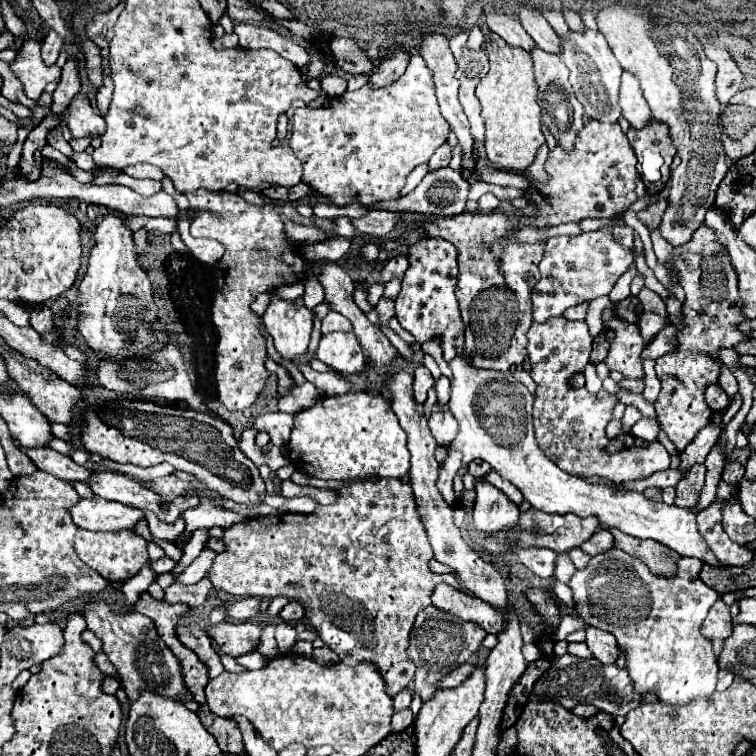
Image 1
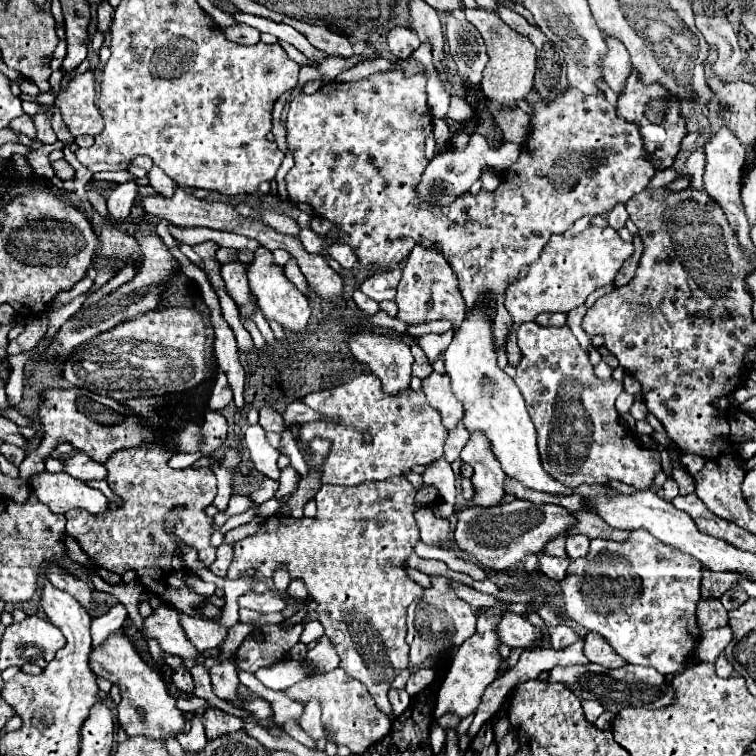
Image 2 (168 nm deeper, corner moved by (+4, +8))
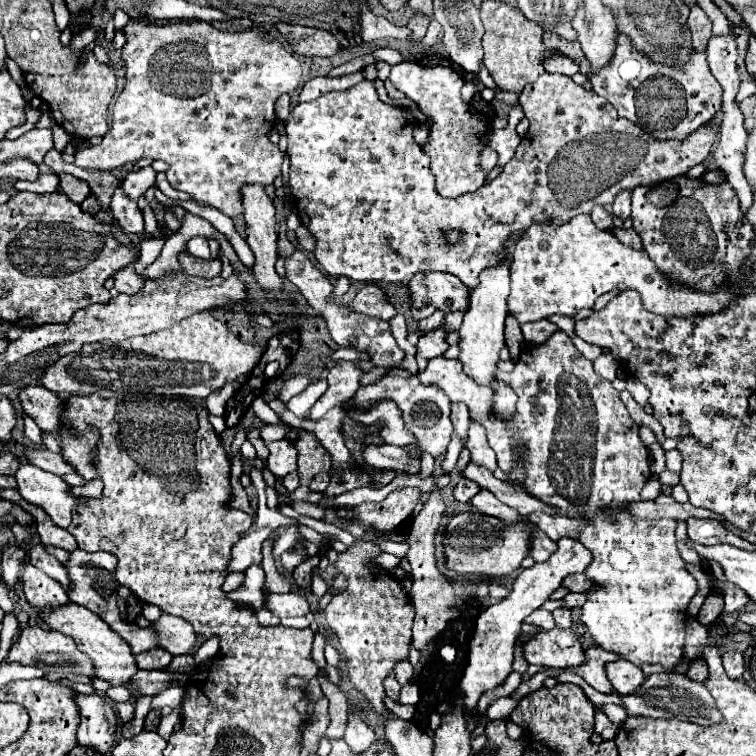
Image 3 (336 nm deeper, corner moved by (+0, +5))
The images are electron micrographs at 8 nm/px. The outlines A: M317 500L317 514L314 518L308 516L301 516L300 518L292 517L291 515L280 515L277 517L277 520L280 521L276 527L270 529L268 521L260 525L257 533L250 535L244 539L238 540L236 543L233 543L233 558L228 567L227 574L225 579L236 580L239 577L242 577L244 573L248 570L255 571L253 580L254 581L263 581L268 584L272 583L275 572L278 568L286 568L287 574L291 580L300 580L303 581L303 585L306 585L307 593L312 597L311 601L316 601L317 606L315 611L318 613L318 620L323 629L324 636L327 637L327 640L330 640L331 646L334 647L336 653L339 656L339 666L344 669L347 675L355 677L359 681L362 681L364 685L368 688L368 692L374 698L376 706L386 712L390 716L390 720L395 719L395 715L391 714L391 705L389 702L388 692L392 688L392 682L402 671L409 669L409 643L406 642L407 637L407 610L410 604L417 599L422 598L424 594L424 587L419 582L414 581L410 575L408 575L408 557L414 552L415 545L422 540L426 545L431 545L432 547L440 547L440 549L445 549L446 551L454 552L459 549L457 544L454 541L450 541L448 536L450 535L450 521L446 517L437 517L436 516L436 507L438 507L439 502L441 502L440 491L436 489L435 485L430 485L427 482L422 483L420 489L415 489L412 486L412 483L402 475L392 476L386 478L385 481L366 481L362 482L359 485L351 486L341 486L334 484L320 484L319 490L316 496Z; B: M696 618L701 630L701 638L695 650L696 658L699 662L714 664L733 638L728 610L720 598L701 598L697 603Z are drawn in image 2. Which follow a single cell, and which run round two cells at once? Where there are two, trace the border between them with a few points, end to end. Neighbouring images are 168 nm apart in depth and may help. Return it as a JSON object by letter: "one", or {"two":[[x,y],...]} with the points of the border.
{"A":{"two":[[415,489],[412,509],[413,519],[421,539]]},"B":{"two":[[728,626],[721,626],[701,632]]}}

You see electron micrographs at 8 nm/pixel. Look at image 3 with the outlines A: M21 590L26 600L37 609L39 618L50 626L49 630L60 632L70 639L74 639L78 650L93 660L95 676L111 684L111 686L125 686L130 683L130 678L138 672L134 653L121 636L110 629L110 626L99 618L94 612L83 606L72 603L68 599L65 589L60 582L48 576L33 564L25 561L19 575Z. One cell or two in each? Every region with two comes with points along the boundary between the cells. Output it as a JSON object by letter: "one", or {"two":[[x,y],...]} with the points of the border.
{"A":{"two":[[71,601],[55,607],[37,609]]}}

